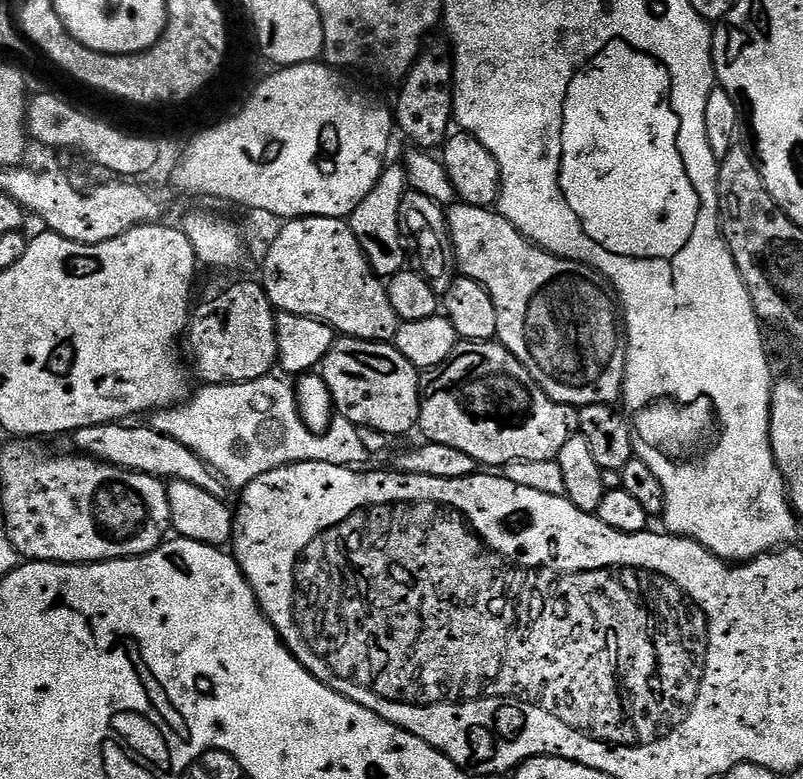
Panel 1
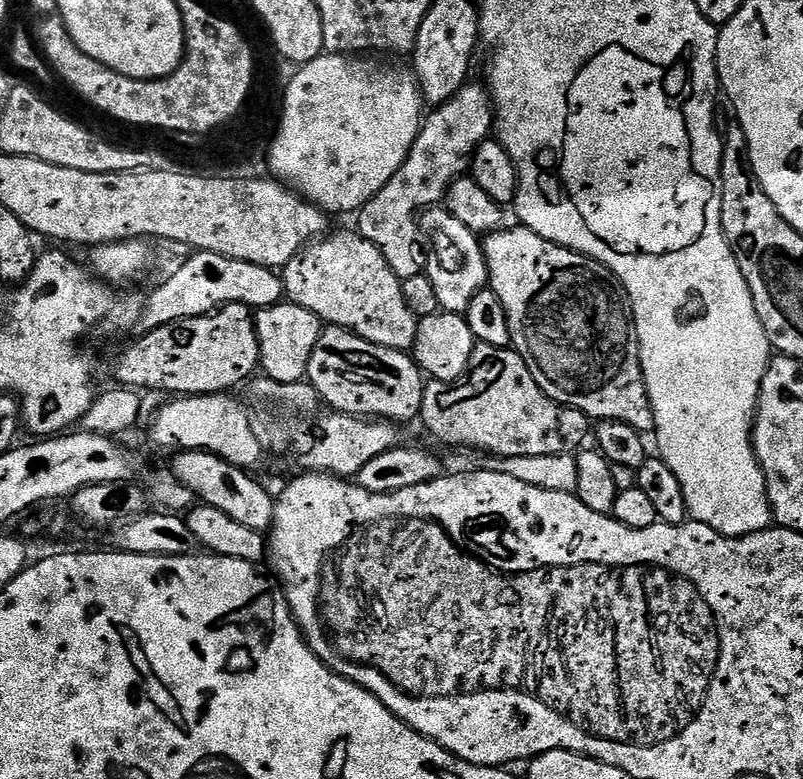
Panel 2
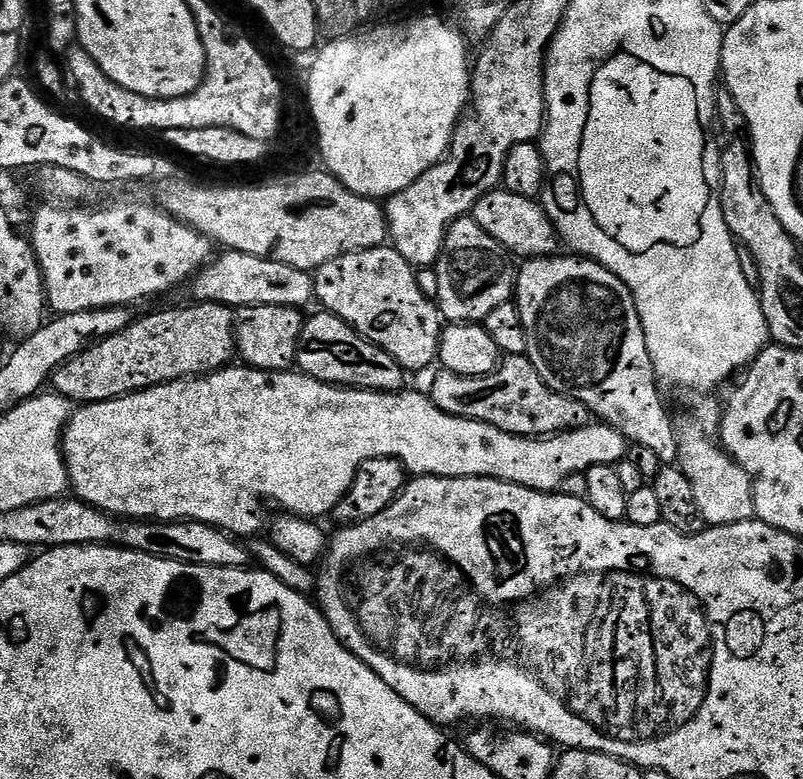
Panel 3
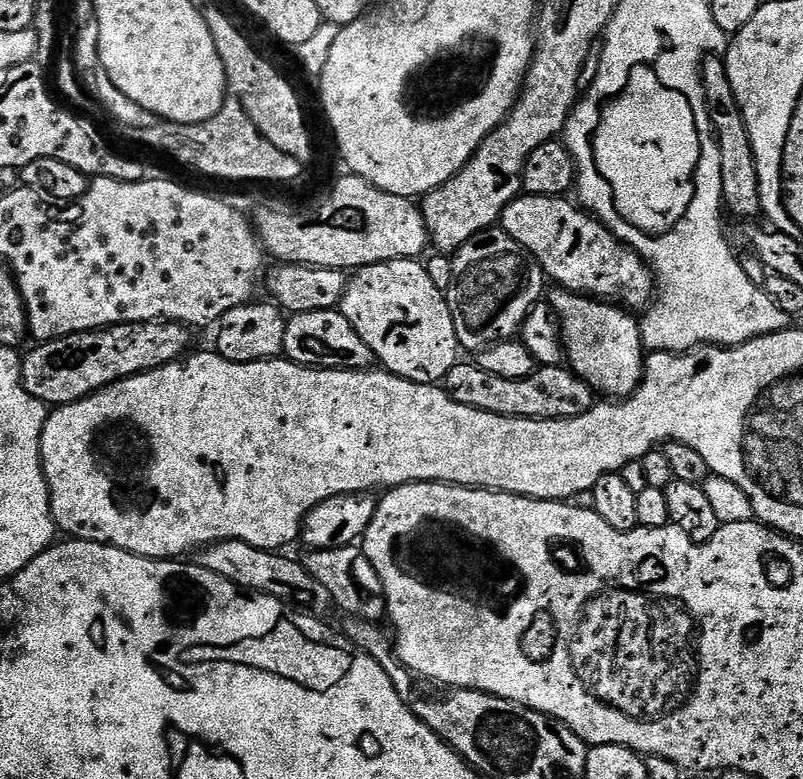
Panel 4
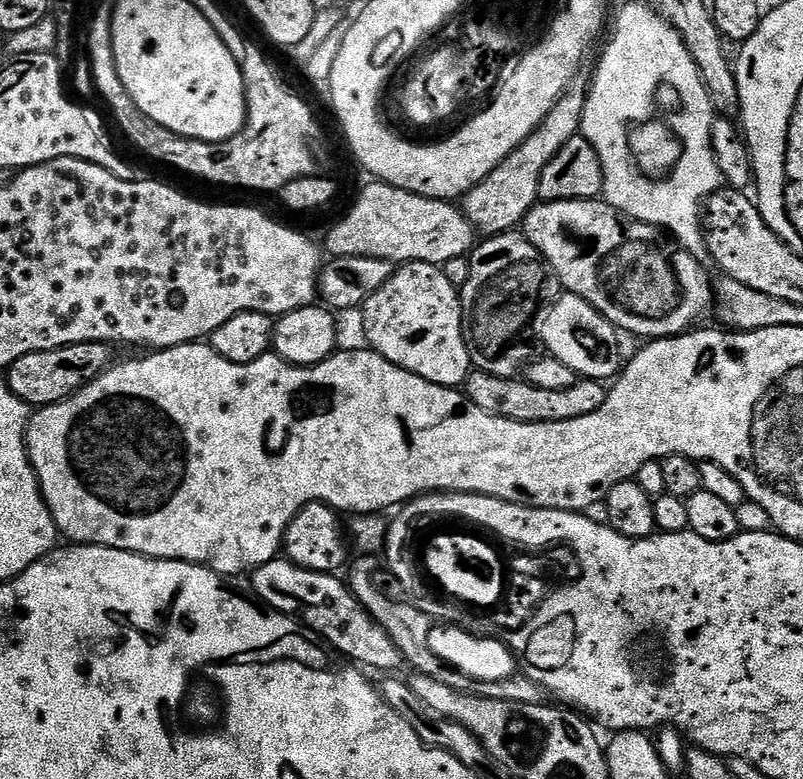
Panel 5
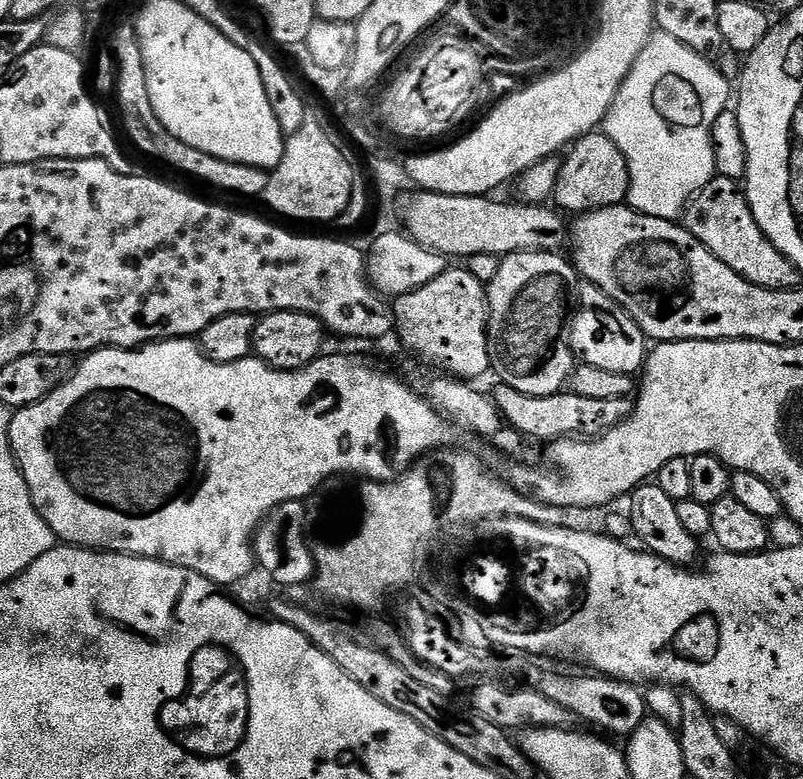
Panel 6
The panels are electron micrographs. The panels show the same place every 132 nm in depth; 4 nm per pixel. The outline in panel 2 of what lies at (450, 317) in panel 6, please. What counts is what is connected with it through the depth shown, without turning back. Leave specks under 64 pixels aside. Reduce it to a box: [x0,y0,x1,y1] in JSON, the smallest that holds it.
[282,230,418,352]

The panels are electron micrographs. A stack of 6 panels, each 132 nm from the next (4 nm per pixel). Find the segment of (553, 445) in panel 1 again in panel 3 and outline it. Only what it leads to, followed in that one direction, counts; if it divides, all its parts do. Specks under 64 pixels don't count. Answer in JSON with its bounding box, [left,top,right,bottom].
[430,355,593,436]

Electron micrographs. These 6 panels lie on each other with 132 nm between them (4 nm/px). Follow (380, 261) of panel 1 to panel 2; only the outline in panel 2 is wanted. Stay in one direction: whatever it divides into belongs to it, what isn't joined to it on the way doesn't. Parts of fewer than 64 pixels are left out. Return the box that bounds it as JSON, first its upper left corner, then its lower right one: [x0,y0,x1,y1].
[358,83,494,282]

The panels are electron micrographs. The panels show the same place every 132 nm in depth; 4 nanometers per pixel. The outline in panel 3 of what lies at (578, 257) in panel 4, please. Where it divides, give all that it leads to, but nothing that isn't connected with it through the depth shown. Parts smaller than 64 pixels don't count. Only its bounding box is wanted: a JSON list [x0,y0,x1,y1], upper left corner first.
[470,186,557,257]

